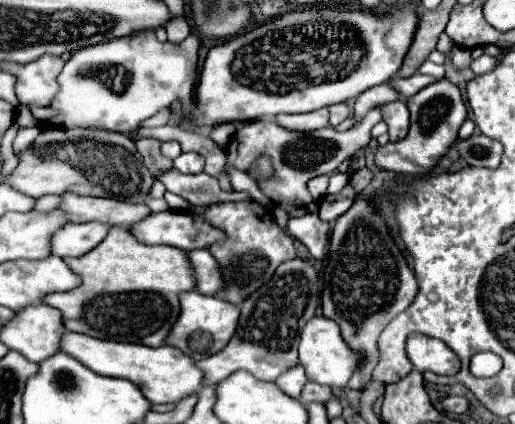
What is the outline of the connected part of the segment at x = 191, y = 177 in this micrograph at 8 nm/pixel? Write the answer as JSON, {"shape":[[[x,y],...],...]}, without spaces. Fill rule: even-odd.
{"shape":[[[171,168],[171,170],[161,170],[157,174],[157,180],[161,180],[169,192],[185,198],[191,206],[195,208],[205,208],[209,204],[215,202],[223,202],[223,200],[245,200],[247,194],[245,192],[223,192],[219,188],[217,178],[207,176],[207,174],[179,174],[179,170]]]}

